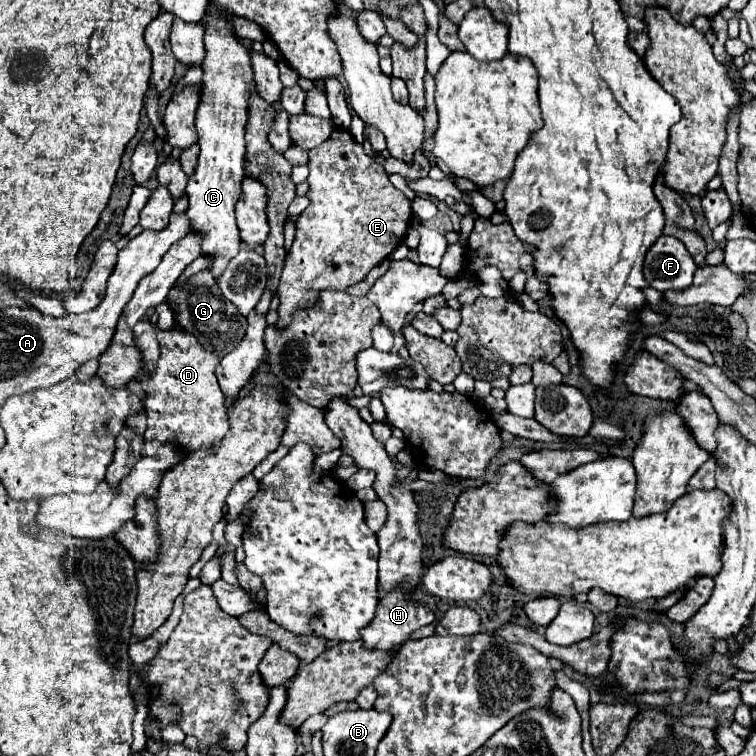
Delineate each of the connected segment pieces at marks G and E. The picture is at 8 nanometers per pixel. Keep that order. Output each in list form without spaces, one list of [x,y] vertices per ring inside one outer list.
[[[202,270],[202,272],[194,274],[194,278],[188,278],[180,286],[176,284],[170,290],[170,298],[166,298],[166,302],[168,302],[170,310],[174,312],[174,322],[182,330],[194,334],[200,340],[200,344],[204,344],[208,350],[216,352],[218,356],[228,354],[244,338],[248,322],[242,314],[238,314],[238,310],[232,302],[222,298],[222,292],[218,290],[218,284],[216,284],[214,276],[210,274],[210,270]]]
[[[334,130],[326,142],[312,148],[308,168],[310,168],[308,176],[310,190],[306,196],[310,198],[310,206],[296,220],[296,238],[286,254],[278,286],[280,306],[276,328],[282,330],[290,326],[294,312],[314,306],[322,290],[344,292],[348,286],[362,282],[362,278],[366,278],[366,274],[382,260],[386,260],[392,254],[392,250],[404,240],[404,234],[412,218],[412,204],[400,190],[396,190],[390,184],[382,164],[376,164],[374,158],[366,156],[362,146],[354,142],[354,138],[346,130]]]

